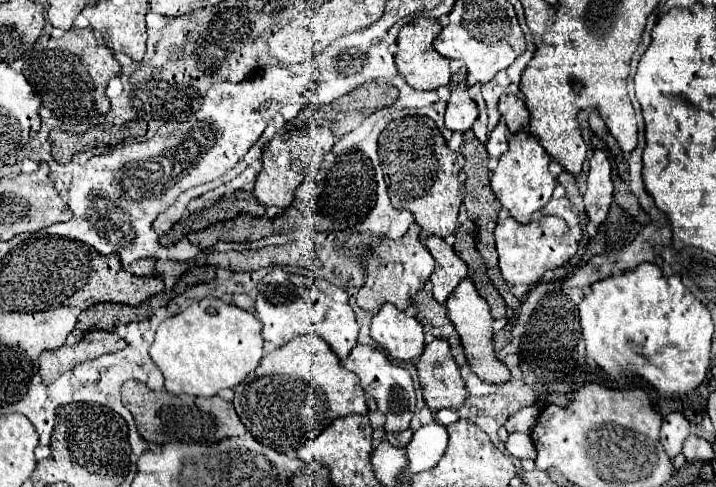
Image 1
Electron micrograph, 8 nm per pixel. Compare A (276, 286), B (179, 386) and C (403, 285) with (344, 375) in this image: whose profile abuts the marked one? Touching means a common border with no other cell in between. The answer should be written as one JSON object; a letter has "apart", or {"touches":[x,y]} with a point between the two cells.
{"A":{"touches":[320,337]},"B":{"touches":[250,372]},"C":"apart"}

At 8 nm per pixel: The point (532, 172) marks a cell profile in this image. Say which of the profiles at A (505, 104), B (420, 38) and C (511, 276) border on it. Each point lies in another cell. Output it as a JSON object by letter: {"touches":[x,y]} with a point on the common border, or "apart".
{"A":{"touches":[518,131]},"B":"apart","C":{"touches":[519,221]}}

